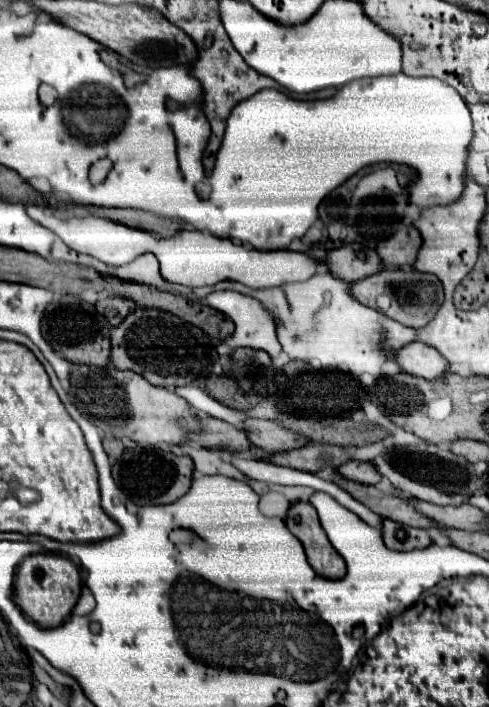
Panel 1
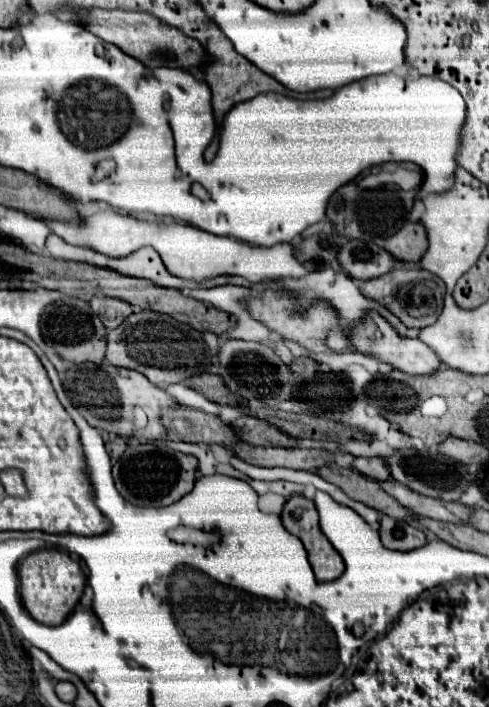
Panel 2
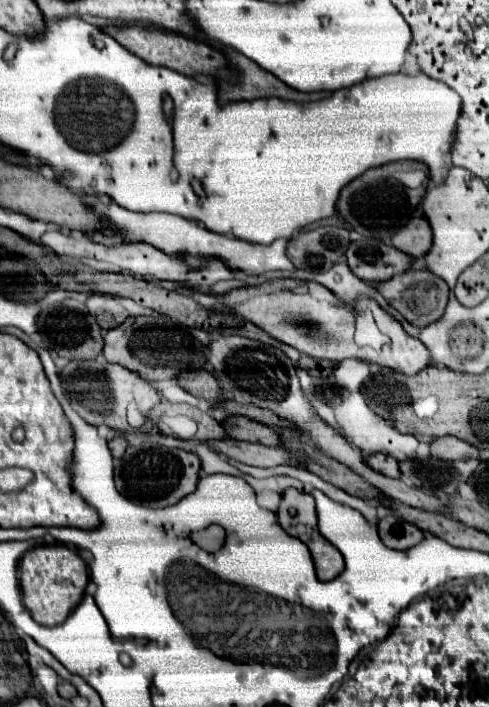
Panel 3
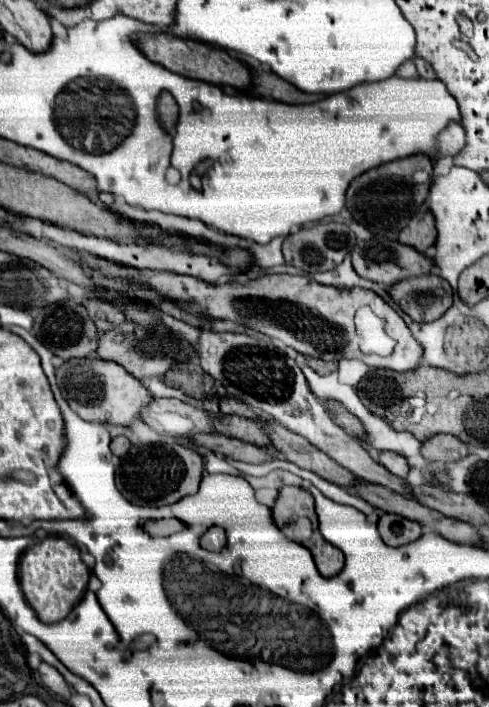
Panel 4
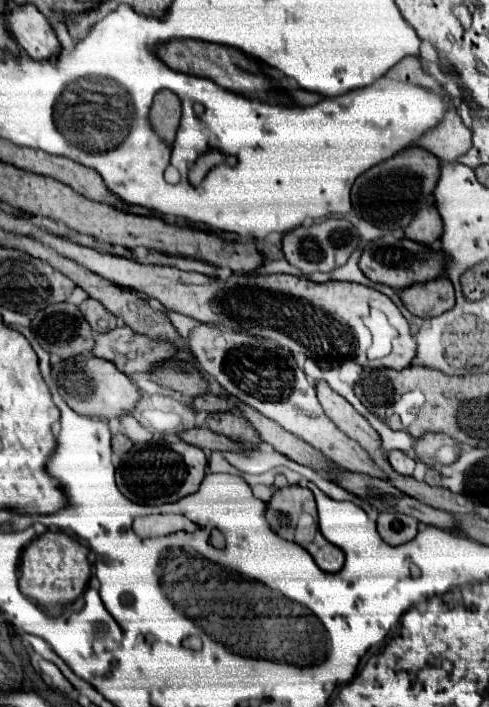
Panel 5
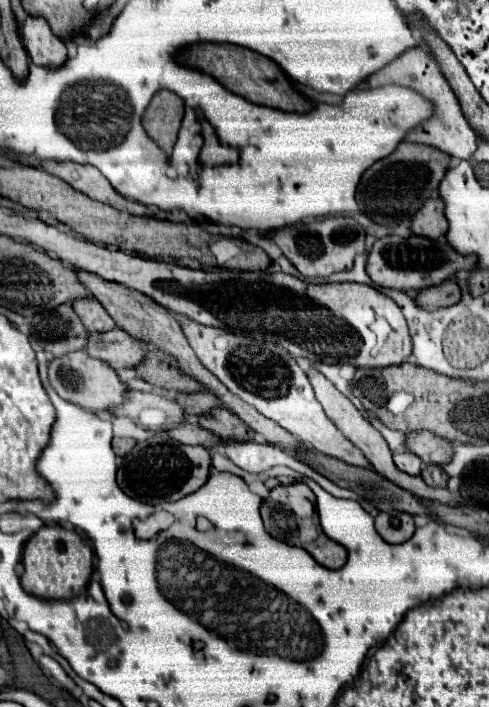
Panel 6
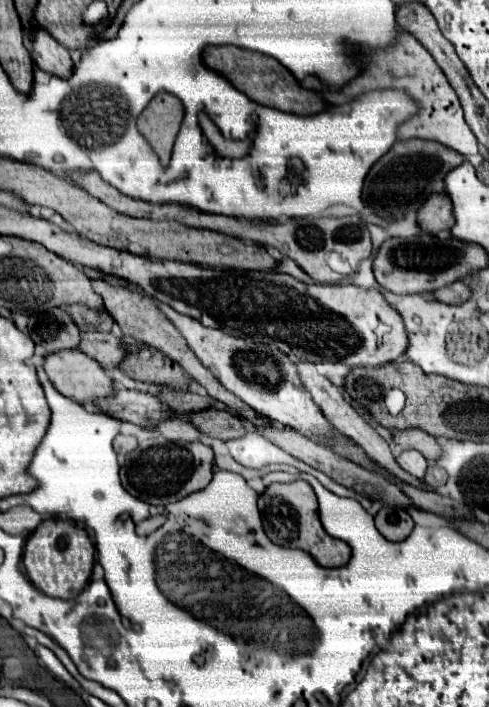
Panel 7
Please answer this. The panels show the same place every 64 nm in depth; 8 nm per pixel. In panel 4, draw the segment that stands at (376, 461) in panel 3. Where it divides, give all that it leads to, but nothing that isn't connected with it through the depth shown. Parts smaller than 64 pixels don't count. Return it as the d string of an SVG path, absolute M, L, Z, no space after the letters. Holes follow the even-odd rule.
M380 452L378 464L382 464L390 474L394 474L398 478L406 478L406 474L408 474L408 462L396 452Z

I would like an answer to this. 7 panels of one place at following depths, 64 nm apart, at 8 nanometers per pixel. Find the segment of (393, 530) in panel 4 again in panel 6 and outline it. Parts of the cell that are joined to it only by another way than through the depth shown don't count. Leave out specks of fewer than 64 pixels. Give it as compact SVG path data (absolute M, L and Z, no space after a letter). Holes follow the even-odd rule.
M380 512L376 516L376 530L388 544L402 544L412 538L416 526L414 518L404 512Z

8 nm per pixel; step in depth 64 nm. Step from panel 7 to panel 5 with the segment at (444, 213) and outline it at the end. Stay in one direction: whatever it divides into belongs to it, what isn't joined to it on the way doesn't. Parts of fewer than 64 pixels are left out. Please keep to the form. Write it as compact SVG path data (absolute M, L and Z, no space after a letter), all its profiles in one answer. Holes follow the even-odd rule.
M436 206L418 210L418 214L412 218L412 222L404 230L404 238L424 246L434 244L440 236L442 236L442 220Z

